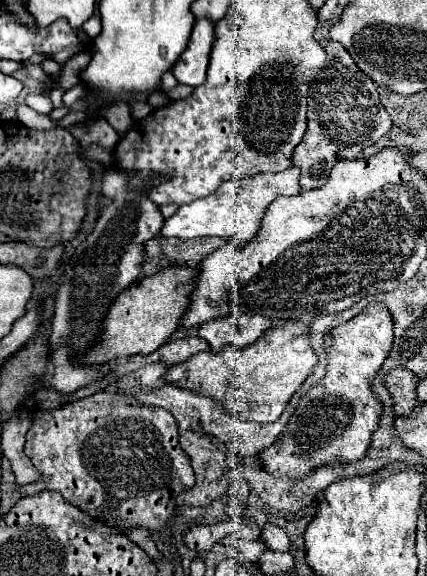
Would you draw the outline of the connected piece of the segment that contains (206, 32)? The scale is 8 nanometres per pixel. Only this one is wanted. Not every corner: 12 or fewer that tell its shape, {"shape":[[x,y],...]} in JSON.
{"shape":[[196,20],[186,50],[172,66],[178,84],[206,80],[214,24]]}

